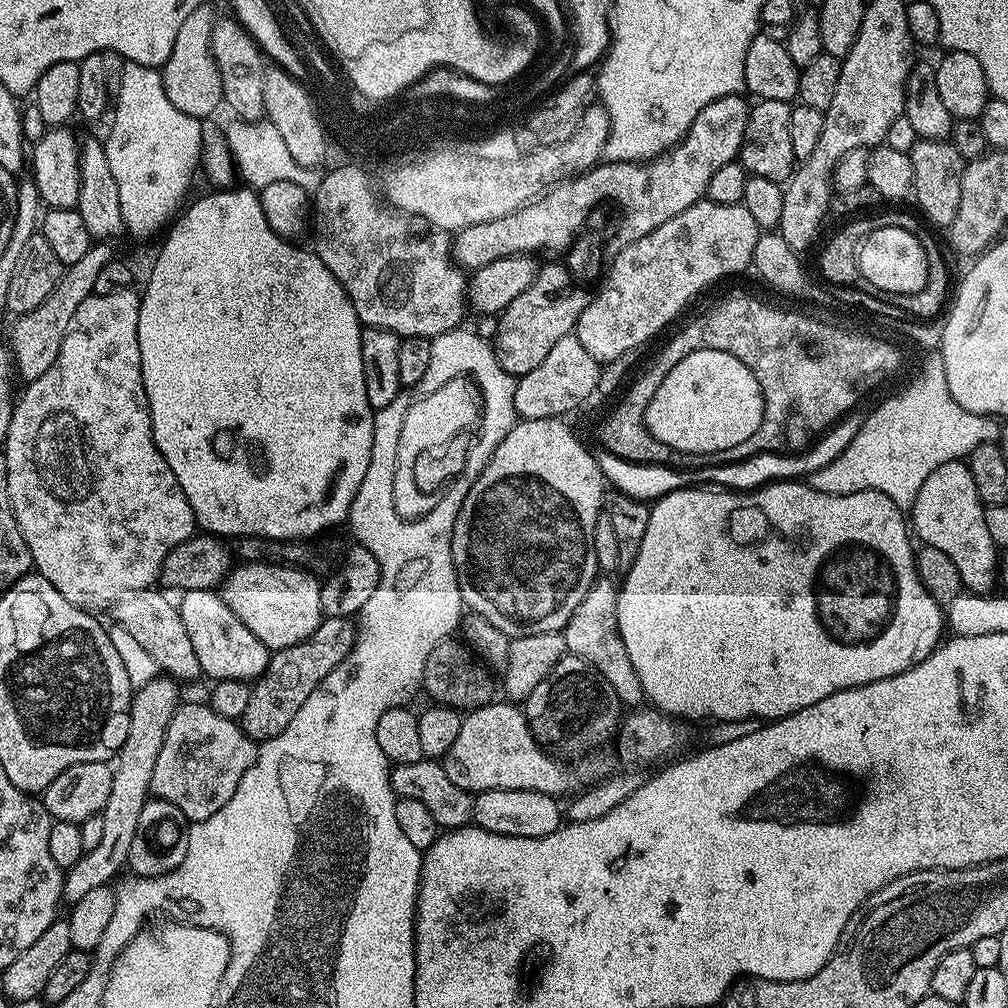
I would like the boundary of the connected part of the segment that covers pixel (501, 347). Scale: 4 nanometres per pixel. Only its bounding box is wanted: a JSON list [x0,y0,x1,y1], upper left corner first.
[494,263,588,378]

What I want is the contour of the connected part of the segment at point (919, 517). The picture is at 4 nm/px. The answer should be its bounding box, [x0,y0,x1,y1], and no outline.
[910,460,998,593]

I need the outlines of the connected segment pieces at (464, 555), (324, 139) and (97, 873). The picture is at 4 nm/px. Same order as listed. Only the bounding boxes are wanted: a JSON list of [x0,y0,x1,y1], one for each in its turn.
[[452,418,606,638],[262,66,329,169],[64,675,182,905]]

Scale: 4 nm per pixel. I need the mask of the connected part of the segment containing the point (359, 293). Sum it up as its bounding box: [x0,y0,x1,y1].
[314,164,466,340]

